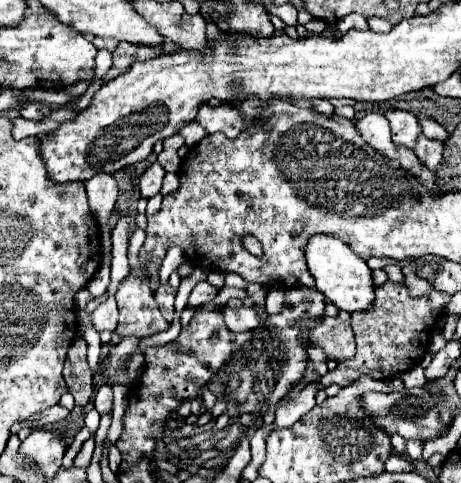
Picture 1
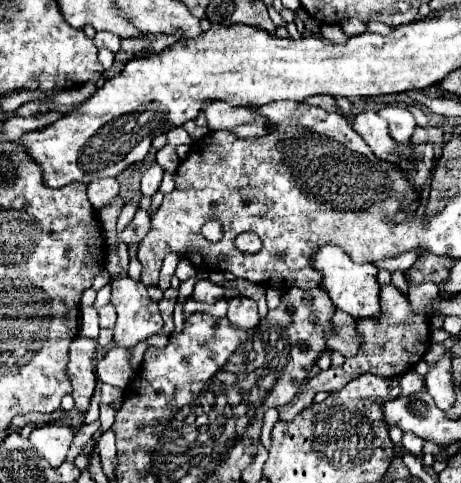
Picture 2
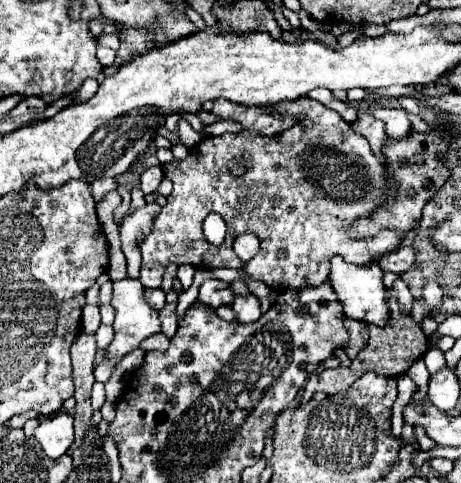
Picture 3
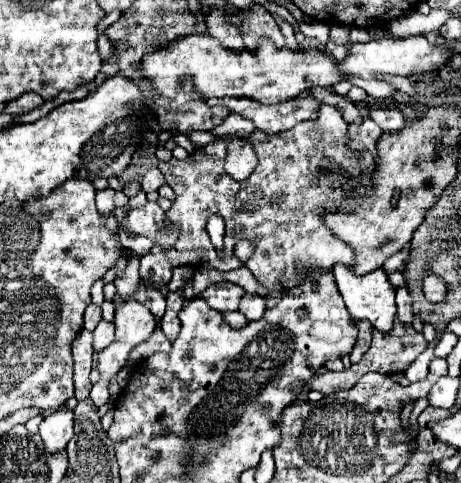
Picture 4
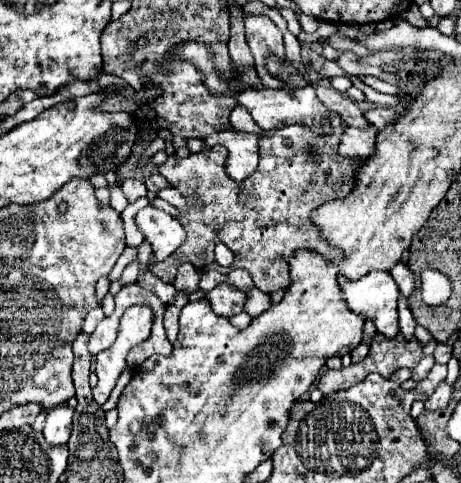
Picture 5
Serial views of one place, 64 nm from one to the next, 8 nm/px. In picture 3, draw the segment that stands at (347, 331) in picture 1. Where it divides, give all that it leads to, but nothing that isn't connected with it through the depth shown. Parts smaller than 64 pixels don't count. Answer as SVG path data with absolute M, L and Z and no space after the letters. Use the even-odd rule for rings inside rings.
M344 318L344 326L348 328L348 334L350 334L348 342L344 344L344 352L352 360L368 344L368 330L366 330L364 322L356 322L352 318Z

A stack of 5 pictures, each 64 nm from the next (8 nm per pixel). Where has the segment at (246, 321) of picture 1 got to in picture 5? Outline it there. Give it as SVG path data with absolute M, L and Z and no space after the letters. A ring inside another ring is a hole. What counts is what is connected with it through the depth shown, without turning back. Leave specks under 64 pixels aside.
M252 288L252 290L248 292L246 304L244 304L244 312L250 314L252 318L256 318L256 316L260 316L268 306L270 306L270 296L264 294L264 292L258 290L258 288Z

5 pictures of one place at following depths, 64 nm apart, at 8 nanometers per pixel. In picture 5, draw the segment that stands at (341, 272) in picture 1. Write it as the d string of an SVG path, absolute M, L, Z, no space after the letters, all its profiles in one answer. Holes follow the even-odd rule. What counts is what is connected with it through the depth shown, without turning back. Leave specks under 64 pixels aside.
M370 272L360 280L338 276L342 298L354 314L374 322L380 334L394 338L398 334L396 300L400 290L388 272Z

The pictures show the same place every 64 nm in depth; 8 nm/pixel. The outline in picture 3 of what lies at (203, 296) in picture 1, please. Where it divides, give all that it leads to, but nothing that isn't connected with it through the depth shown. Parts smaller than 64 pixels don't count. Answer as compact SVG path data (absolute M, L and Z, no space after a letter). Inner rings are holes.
M206 280L200 286L200 302L210 306L210 308L218 308L222 304L232 304L234 300L234 292L228 288L230 284L222 282L222 280Z

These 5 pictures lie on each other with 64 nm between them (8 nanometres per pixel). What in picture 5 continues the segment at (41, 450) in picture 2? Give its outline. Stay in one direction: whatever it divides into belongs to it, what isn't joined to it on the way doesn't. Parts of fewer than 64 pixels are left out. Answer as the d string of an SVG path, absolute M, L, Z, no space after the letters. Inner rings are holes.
M66 404L48 410L46 424L44 424L44 430L42 430L48 444L60 446L60 444L68 442L70 432L72 432L72 414L74 414L74 410Z

